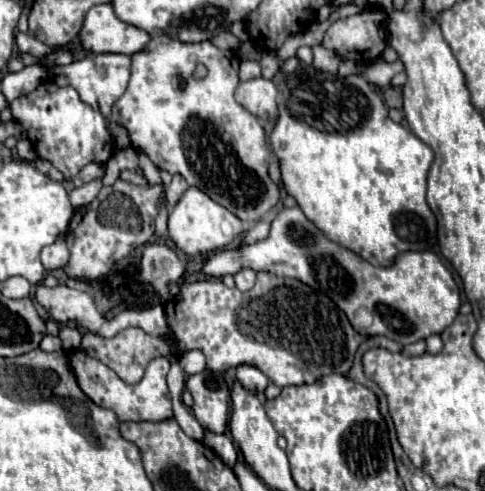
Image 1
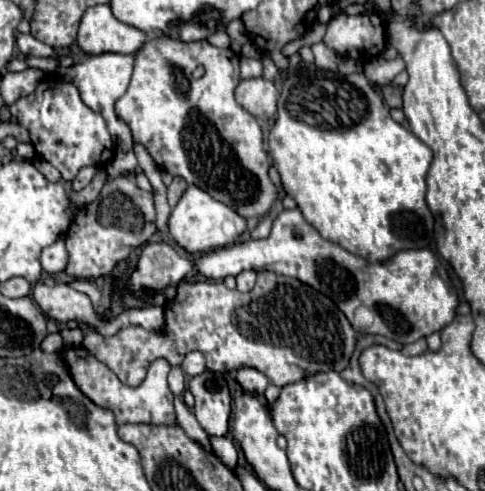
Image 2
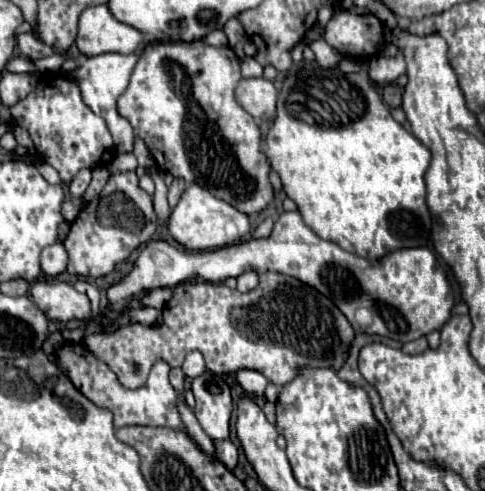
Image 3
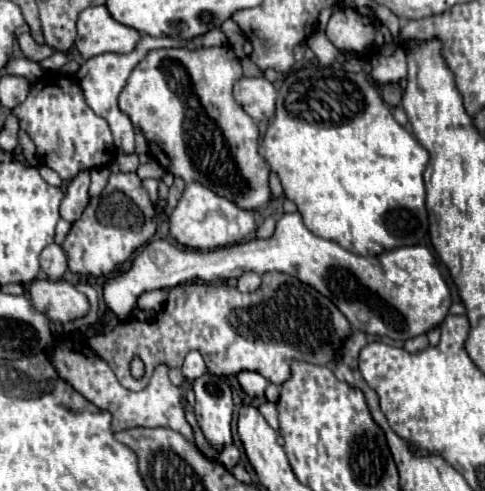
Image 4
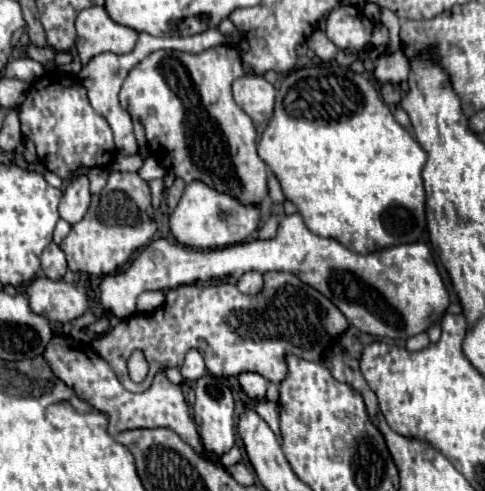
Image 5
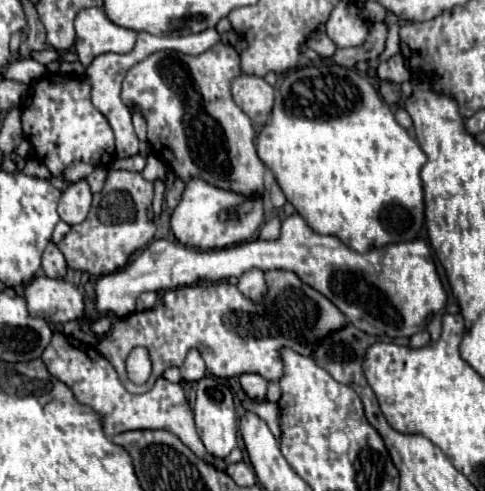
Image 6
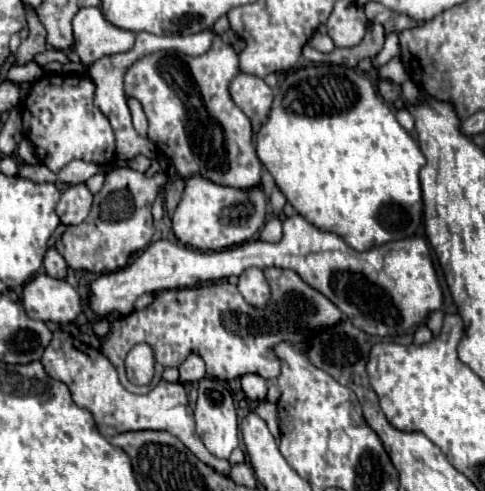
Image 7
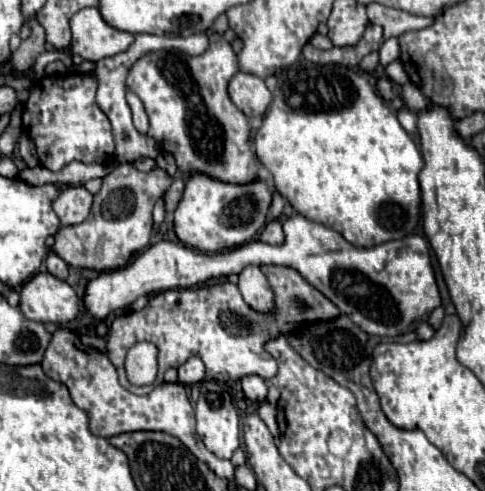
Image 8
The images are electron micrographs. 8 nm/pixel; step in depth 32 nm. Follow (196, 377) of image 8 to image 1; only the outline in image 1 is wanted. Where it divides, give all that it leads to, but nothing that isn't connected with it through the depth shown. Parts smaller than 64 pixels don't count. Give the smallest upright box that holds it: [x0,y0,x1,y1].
[180,350,206,376]

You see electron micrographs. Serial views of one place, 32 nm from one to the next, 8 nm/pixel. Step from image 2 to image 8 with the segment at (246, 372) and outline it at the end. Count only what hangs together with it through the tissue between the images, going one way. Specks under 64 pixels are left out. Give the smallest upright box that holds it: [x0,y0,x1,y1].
[242,376,268,402]

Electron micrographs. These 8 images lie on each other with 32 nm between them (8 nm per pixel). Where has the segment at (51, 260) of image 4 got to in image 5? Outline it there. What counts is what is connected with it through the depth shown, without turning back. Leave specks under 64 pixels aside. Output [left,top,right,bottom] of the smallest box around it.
[42,242,68,280]

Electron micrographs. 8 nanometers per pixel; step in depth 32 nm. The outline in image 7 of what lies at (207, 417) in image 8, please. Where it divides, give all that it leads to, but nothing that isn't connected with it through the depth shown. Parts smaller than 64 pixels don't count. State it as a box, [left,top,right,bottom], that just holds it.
[194,378,238,458]

